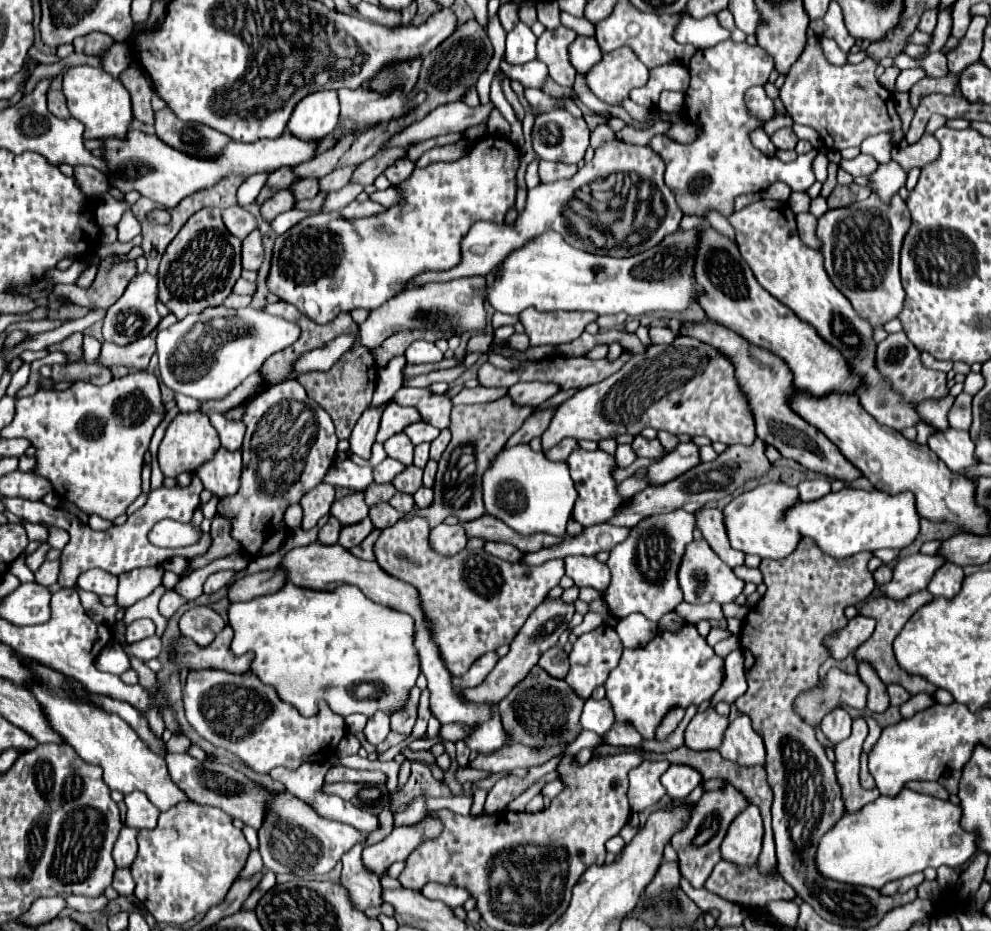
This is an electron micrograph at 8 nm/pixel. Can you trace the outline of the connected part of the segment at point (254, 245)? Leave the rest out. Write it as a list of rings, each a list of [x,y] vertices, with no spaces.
[[[254,230],[242,240],[242,268],[258,270],[262,264],[262,240],[260,232]]]

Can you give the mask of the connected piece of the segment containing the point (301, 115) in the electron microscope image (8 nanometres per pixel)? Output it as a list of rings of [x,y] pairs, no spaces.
[[[320,90],[302,98],[290,120],[288,128],[294,136],[304,140],[318,140],[334,130],[338,122],[338,94],[336,90]]]

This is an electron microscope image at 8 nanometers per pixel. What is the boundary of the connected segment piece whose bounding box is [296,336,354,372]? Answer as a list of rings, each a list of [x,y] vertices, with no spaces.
[[[338,336],[334,338],[328,346],[310,350],[308,354],[302,356],[296,364],[296,372],[310,372],[310,370],[328,370],[340,356],[342,352],[350,350],[354,342],[354,336]]]

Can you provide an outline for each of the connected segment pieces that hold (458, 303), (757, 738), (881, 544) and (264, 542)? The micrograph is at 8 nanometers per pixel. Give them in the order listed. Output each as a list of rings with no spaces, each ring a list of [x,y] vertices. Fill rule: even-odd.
[[[486,276],[456,278],[450,282],[430,282],[398,294],[390,302],[374,308],[364,324],[360,324],[360,342],[368,348],[378,348],[390,334],[400,330],[452,330],[456,336],[462,332],[482,332],[486,328],[484,308]]]
[[[744,714],[730,722],[718,752],[730,762],[736,762],[740,766],[764,764],[766,756],[762,736],[752,728],[750,718],[746,718]]]
[[[842,488],[840,492],[830,492],[812,502],[798,500],[782,512],[782,524],[798,528],[798,532],[812,538],[824,554],[840,560],[862,550],[874,552],[878,548],[906,548],[918,536],[920,516],[910,492],[888,496],[878,490],[866,492],[858,488]]]
[[[294,380],[282,382],[266,390],[266,394],[258,396],[246,408],[242,422],[246,424],[246,436],[242,446],[242,486],[238,494],[222,498],[222,504],[238,502],[238,522],[234,520],[232,534],[242,544],[242,550],[250,556],[268,556],[276,552],[288,536],[288,528],[282,520],[284,510],[290,504],[300,502],[302,494],[306,494],[324,480],[336,456],[338,440],[328,412],[322,406],[318,406],[312,398],[308,398],[306,390]],[[278,450],[282,450],[280,456]]]

